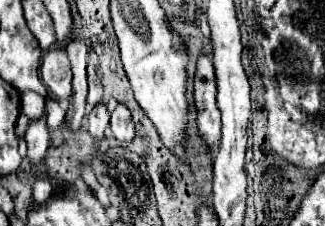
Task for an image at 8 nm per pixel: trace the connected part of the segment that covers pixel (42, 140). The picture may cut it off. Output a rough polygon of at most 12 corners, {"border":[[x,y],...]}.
{"border":[[46,116],[30,118],[28,158],[42,164],[50,144]]}

